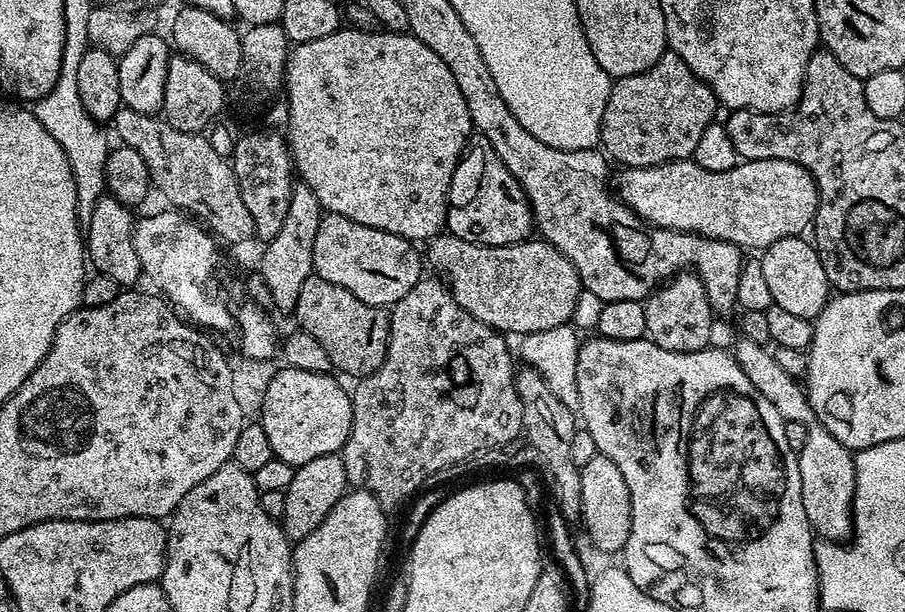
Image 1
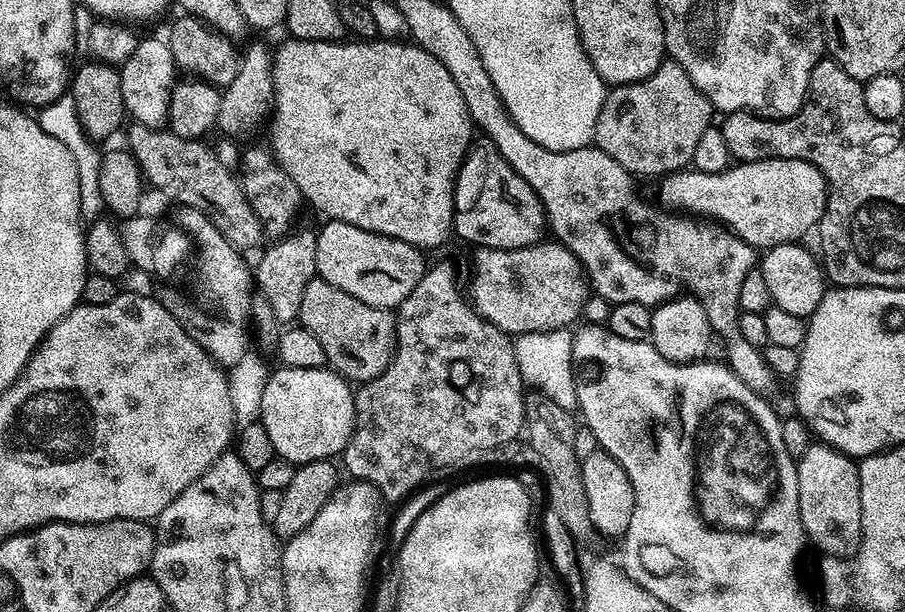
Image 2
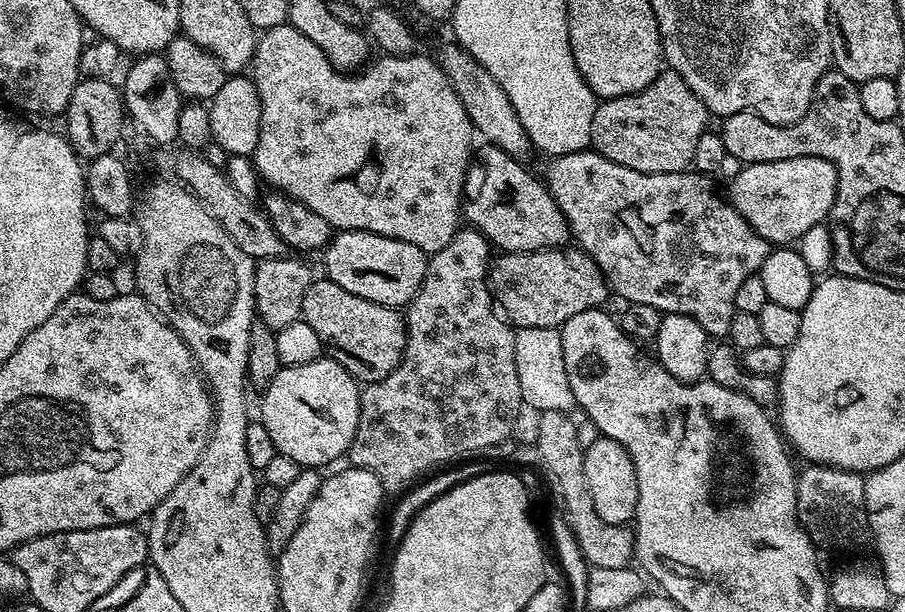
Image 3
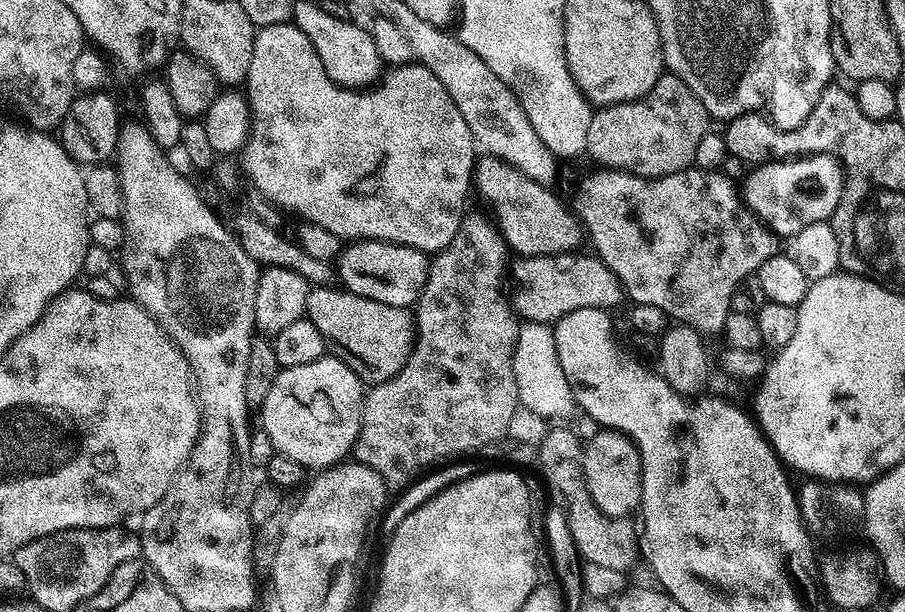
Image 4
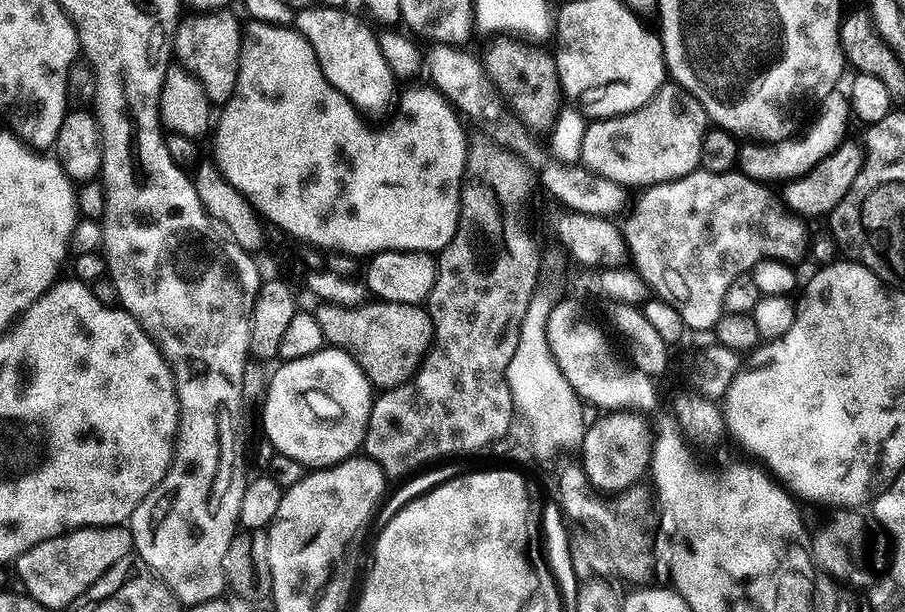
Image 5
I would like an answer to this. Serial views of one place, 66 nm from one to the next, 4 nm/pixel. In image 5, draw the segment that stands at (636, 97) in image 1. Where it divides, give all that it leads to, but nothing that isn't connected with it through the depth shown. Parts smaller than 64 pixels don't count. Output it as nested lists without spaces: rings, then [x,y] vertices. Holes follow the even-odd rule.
[[[666,82],[654,94],[654,98],[650,98],[650,102],[646,102],[638,110],[627,112],[624,116],[612,116],[608,120],[592,120],[584,130],[579,163],[589,172],[613,180],[625,189],[643,190],[653,184],[677,180],[697,171],[700,168],[702,138],[708,133],[709,127],[708,115],[706,110],[702,110],[698,98],[691,96],[679,84]]]

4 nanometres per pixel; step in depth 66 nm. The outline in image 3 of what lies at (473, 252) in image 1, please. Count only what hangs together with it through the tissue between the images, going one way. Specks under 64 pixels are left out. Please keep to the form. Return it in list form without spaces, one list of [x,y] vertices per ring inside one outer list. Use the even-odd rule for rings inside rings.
[[[576,246],[537,252],[506,252],[490,264],[490,287],[503,315],[517,329],[559,328],[587,308],[601,307],[610,296],[604,271]]]

